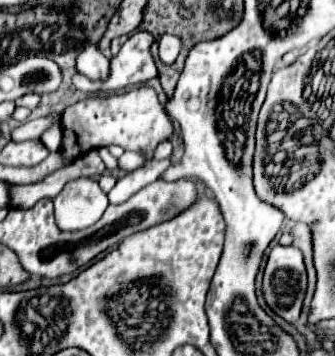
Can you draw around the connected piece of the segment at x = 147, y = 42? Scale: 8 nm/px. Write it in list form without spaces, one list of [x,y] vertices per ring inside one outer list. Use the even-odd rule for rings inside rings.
[[[135,32],[119,50],[117,56],[111,58],[111,72],[107,80],[89,80],[83,74],[73,76],[73,86],[83,92],[97,90],[119,90],[133,84],[149,82],[157,76],[157,68],[153,56],[149,52],[153,44],[153,36],[147,32]]]

